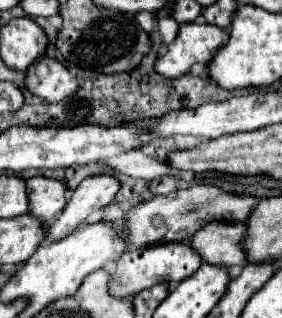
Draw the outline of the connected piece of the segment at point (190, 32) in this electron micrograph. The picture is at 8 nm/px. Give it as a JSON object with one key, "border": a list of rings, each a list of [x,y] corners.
{"border":[[[205,22],[183,24],[175,42],[169,44],[167,54],[157,58],[155,70],[167,78],[181,78],[189,74],[193,64],[209,64],[213,56],[227,44],[229,32]]]}

